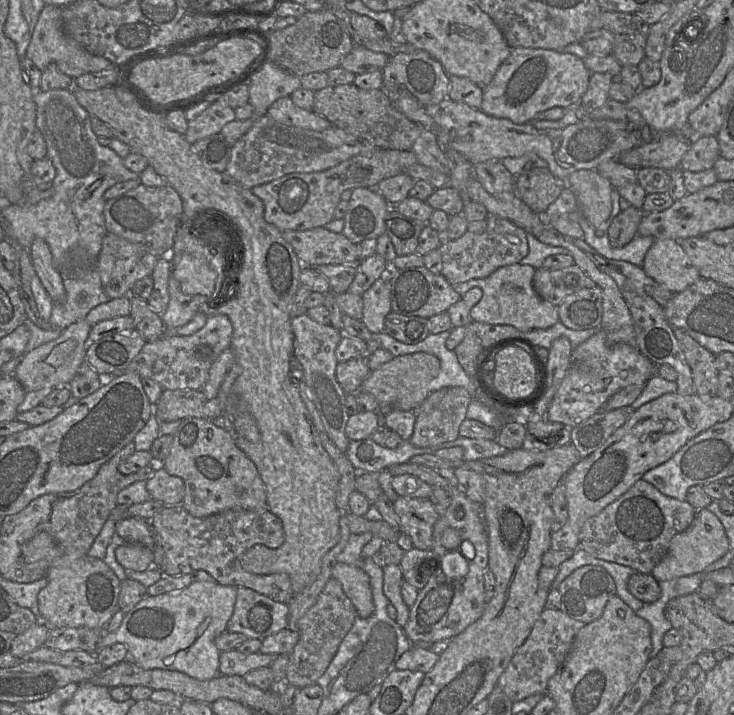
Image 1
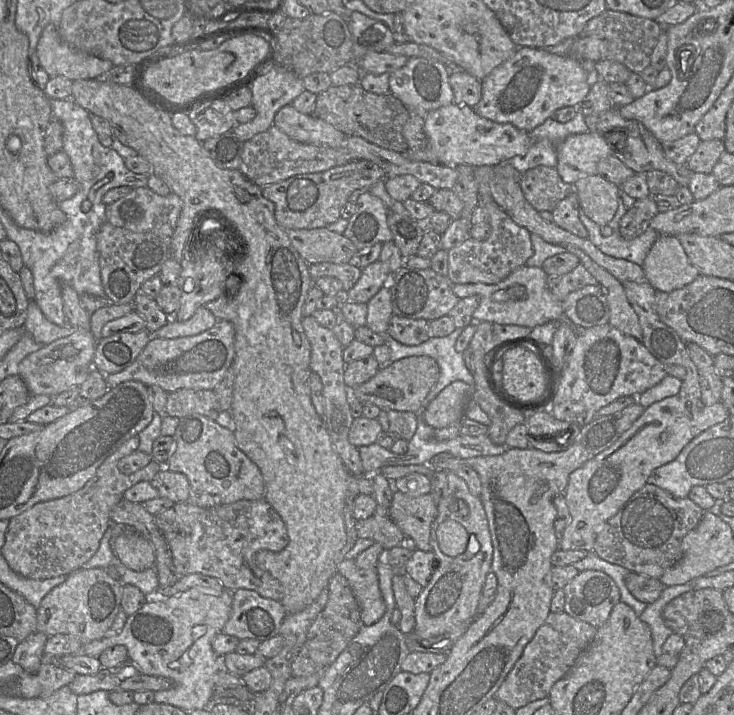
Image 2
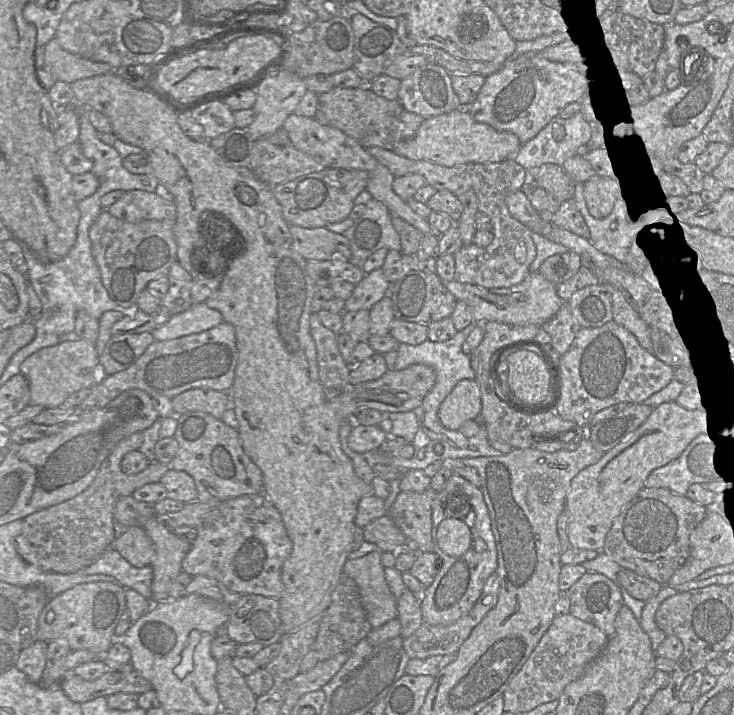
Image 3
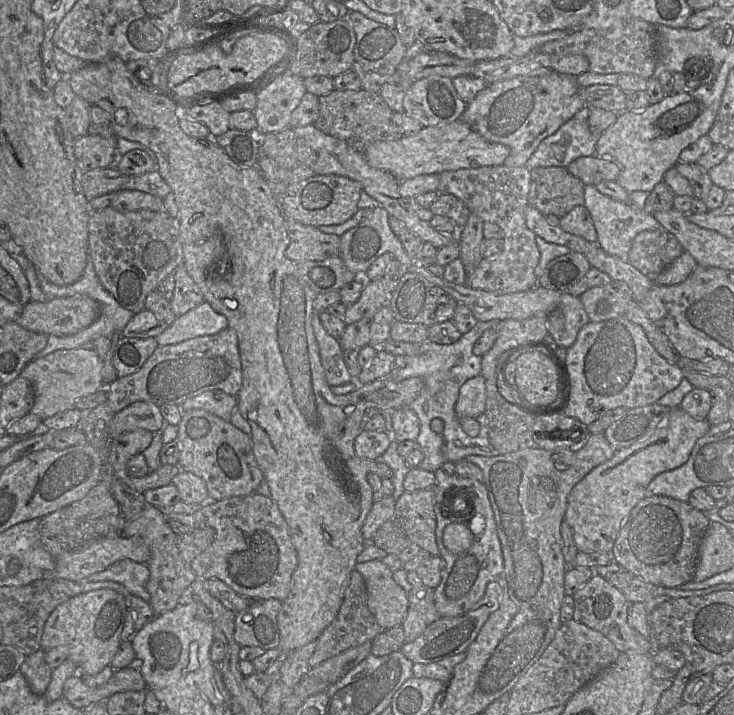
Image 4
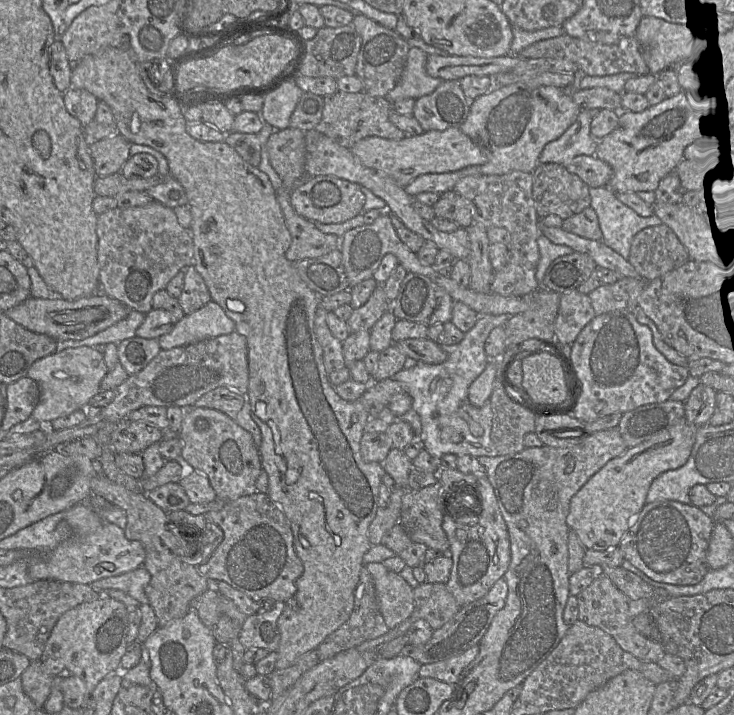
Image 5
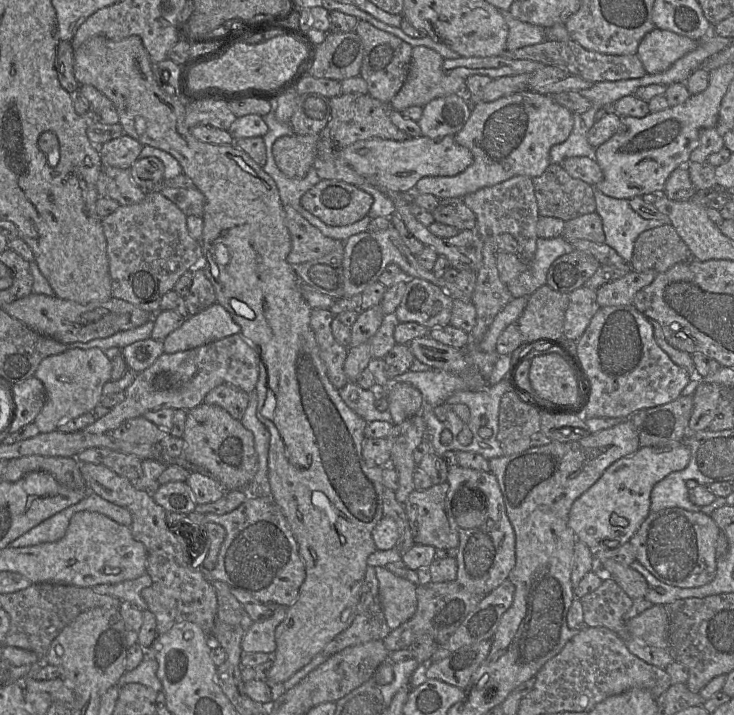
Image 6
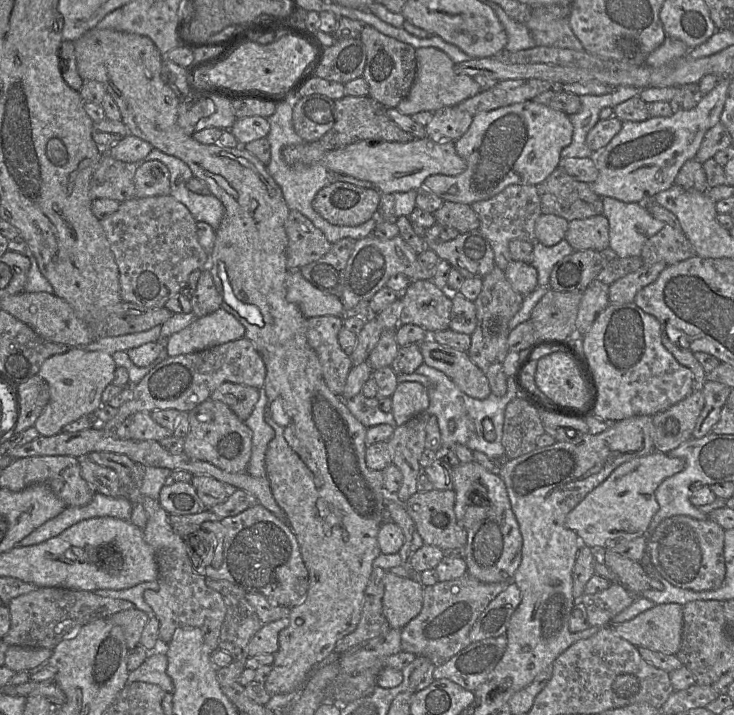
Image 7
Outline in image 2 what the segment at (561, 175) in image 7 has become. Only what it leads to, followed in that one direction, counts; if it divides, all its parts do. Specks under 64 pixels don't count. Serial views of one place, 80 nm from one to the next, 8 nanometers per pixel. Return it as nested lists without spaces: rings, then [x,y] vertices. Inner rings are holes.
[[[537,166],[527,170],[519,180],[526,201],[537,211],[551,211],[567,195],[574,192],[573,185],[562,180],[555,167]]]

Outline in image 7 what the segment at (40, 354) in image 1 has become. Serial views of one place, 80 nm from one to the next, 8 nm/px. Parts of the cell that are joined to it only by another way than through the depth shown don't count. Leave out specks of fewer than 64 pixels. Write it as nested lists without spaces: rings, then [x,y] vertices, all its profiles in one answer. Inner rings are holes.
[[[73,348],[64,354],[54,355],[44,361],[38,376],[49,386],[50,399],[35,422],[35,428],[42,436],[53,436],[62,428],[80,417],[95,413],[102,405],[102,393],[113,382],[117,365],[105,351],[86,351]]]

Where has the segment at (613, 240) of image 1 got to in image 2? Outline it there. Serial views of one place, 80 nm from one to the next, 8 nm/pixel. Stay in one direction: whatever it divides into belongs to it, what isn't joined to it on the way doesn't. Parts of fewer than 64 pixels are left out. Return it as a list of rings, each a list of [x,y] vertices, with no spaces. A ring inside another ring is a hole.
[[[652,196],[636,200],[620,219],[620,235],[626,240],[636,238],[649,227],[651,219],[657,213],[657,204]]]

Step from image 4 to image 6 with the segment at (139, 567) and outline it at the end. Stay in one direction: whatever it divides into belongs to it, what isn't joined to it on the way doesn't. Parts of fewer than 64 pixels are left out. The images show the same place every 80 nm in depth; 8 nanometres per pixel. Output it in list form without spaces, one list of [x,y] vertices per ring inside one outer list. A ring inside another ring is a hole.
[[[148,573],[132,580],[126,580],[116,584],[99,584],[92,589],[99,594],[110,595],[132,605],[141,611],[147,610],[148,604],[141,596],[144,588],[152,585],[152,578]]]

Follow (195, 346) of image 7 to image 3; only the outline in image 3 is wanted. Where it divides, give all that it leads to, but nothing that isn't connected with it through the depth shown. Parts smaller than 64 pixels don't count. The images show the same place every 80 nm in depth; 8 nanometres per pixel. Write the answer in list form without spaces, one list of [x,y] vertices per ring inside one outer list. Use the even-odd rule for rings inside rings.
[[[203,302],[171,316],[164,325],[156,327],[151,334],[156,341],[172,340],[210,330],[222,322],[224,322],[222,314]]]

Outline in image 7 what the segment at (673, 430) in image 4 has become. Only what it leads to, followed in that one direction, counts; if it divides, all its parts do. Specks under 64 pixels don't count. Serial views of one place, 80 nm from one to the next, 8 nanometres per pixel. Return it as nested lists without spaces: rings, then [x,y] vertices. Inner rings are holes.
[[[658,451],[627,461],[567,514],[566,526],[577,534],[582,545],[593,550],[607,549],[608,541],[611,544],[612,540],[632,540],[646,535],[653,516],[659,510],[655,498],[657,487],[663,480],[684,468],[684,459]]]

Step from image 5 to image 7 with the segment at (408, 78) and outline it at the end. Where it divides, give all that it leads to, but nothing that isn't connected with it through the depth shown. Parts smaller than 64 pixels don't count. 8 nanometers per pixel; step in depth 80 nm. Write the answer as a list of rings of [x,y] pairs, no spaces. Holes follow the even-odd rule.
[[[423,47],[415,50],[415,57],[415,79],[408,95],[396,107],[400,113],[411,116],[422,111],[435,112],[445,107],[457,106],[482,91],[473,77],[455,71],[455,63],[445,52],[434,47]]]

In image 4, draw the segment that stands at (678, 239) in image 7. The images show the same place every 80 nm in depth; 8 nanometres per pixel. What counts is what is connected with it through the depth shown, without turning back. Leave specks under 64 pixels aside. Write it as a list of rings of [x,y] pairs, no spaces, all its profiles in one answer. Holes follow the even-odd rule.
[[[660,227],[636,235],[627,261],[653,281],[683,252],[684,249],[678,239],[664,227]]]

